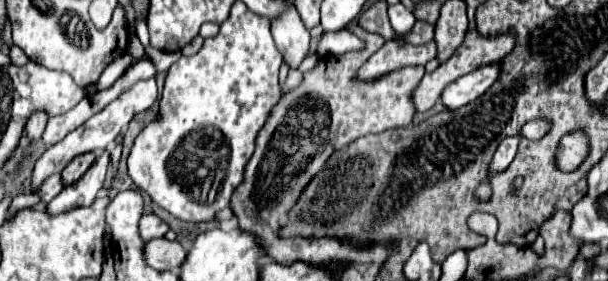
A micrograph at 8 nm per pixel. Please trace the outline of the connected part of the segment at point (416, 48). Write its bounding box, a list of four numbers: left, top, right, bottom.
[359,41,437,81]

